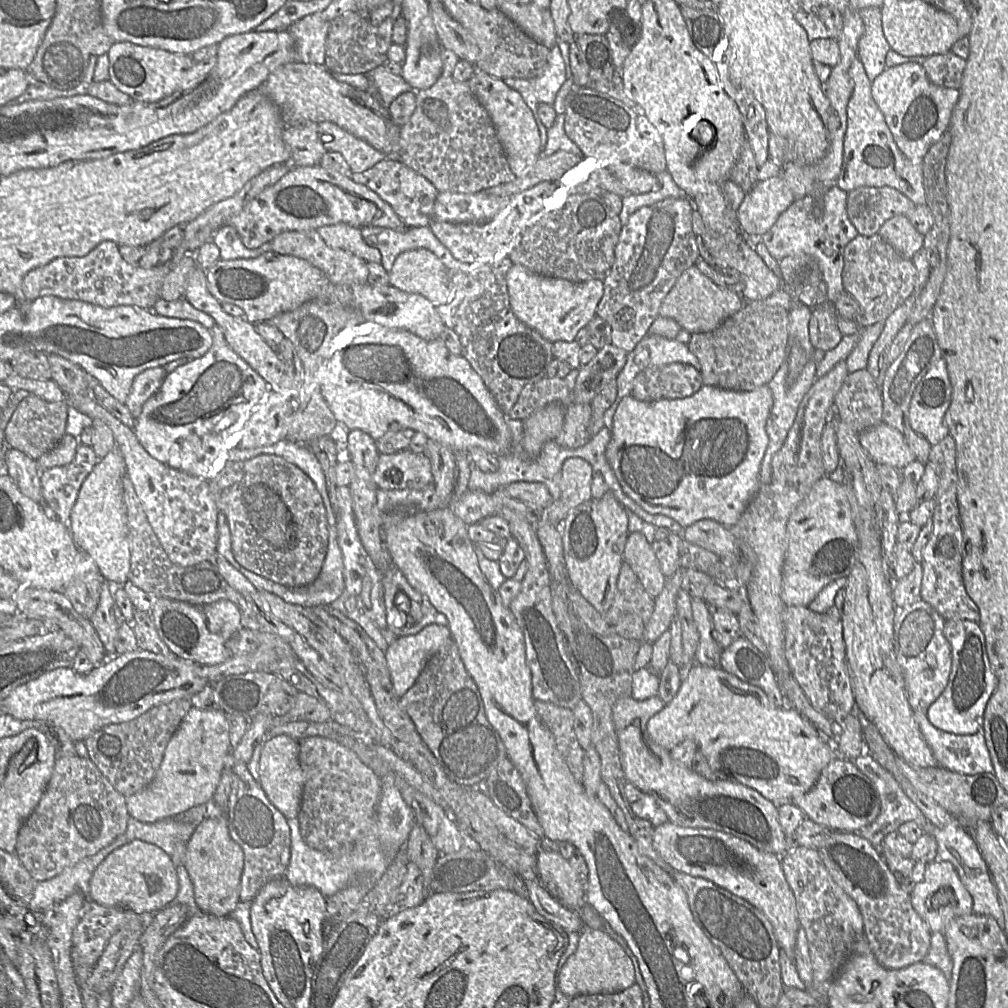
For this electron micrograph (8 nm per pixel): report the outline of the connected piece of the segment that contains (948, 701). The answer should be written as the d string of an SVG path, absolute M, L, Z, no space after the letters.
M948 620L944 635L951 646L952 665L944 691L930 705L927 718L935 727L954 734L973 734L981 731L985 707L997 687L986 649L984 633L978 621Z

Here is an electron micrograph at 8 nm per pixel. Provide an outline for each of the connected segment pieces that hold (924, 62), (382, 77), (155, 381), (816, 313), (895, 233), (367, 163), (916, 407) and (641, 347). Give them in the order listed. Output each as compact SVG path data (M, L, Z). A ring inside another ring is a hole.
M950 50L927 54L928 59L915 56L914 62L920 63L929 79L935 84L959 88L966 59L956 55Z
M381 65L367 73L370 81L370 92L378 98L387 109L388 105L400 94L414 91L400 74L394 74L393 69Z
M156 367L142 372L135 378L126 401L134 418L140 414L144 403L159 391L167 375L165 367Z
M827 300L811 309L809 321L809 339L815 349L829 351L835 348L843 338L837 320L836 311Z
M897 214L885 220L878 233L908 258L923 248L924 234L917 230L906 214Z
M331 122L318 123L318 135L328 152L342 154L353 173L364 172L388 158L366 141L355 137Z
M940 358L932 363L917 385L909 407L909 423L912 430L925 437L931 445L937 444L950 435L944 416L951 404L952 392L947 364L943 358Z
M647 334L627 354L627 362L615 379L618 399L631 395L634 380L639 373L650 367L671 363L688 364L700 369L698 359L684 341Z

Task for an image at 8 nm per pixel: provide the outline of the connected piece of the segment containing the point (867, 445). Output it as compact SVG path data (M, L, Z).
M883 422L861 432L858 440L876 466L889 465L901 470L915 461L902 433Z

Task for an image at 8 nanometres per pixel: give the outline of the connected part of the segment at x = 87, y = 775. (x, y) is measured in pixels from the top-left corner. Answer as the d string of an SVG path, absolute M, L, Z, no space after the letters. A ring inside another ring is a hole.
M78 754L58 757L38 805L19 830L14 853L34 879L47 880L112 843L126 830L128 819L126 797L112 786L89 758Z

